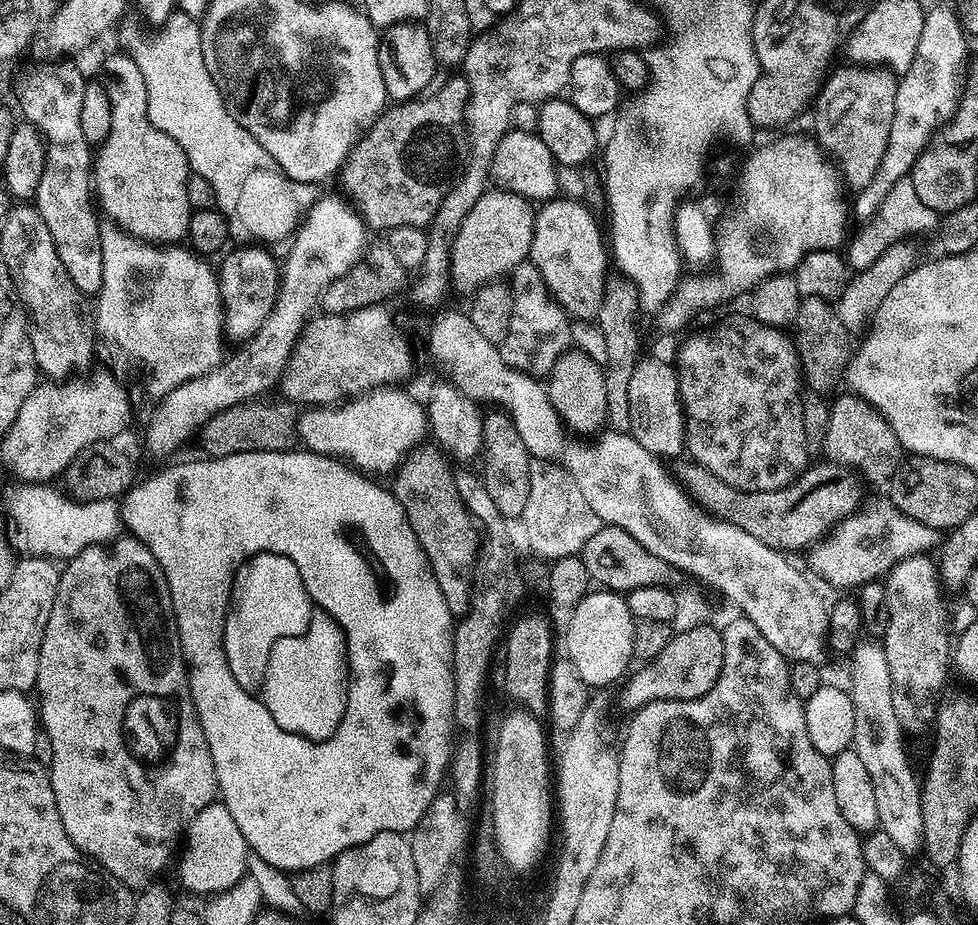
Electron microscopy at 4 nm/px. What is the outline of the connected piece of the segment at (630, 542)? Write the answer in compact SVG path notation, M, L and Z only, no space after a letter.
M605 526L600 528L594 537L596 540L590 538L592 548L588 548L588 563L585 566L591 579L601 589L617 594L627 594L644 586L660 586L676 590L679 589L679 584L686 580L685 573L670 562L662 562L658 554L650 554L650 550L646 550L642 542L630 538L626 530Z

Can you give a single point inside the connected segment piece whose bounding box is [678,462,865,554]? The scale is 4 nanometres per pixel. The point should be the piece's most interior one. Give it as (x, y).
(800, 515)

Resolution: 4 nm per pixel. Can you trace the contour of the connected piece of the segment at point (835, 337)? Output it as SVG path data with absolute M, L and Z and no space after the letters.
M813 296L801 299L794 323L794 343L800 355L803 379L813 391L824 394L827 388L834 387L839 380L841 383L854 351L854 344L848 338L850 331L842 324L835 307L829 301Z

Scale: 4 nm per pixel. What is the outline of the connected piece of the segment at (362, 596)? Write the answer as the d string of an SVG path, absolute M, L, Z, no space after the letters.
M289 450L289 451L287 451L287 452L243 452L243 453L242 453L242 454L230 454L230 455L229 455L229 456L218 456L218 457L215 457L215 458L203 458L203 459L204 459L204 460L188 460L188 461L186 461L186 462L185 462L185 464L172 464L172 465L170 465L170 466L169 466L169 468L164 468L164 469L162 469L162 470L161 470L161 472L156 472L156 473L154 473L154 474L153 474L153 476L152 476L152 477L150 477L150 478L149 478L149 480L144 480L144 481L142 481L142 482L141 482L141 484L140 484L140 481L139 481L139 482L136 482L136 483L133 483L133 485L132 485L132 487L131 487L131 488L129 488L129 489L128 489L128 491L127 491L127 492L125 492L125 493L124 493L124 495L123 495L123 497L122 497L122 499L121 499L121 500L120 500L120 501L119 501L119 504L118 504L118 507L119 507L119 510L120 510L120 523L121 523L121 525L123 525L123 527L124 527L124 528L125 528L125 529L127 529L127 531L128 531L128 528L129 528L129 530L130 530L130 531L132 531L132 532L129 532L129 533L131 533L131 535L132 535L132 536L133 536L133 537L135 537L135 539L138 539L138 540L141 540L141 542L142 542L142 543L144 543L144 545L146 545L146 546L147 546L147 548L148 548L148 549L149 549L149 550L150 550L150 554L154 554L154 558L155 558L155 559L156 559L156 561L157 561L157 562L158 562L158 566L159 566L159 567L160 567L160 569L161 569L161 570L162 570L162 574L163 574L163 575L164 575L164 577L165 577L165 578L166 578L166 582L167 582L167 583L168 583L168 589L169 589L169 590L170 590L170 598L171 598L171 599L172 599L172 605L173 605L173 606L174 606L174 614L175 614L175 615L176 615L176 625L177 625L177 626L178 626L178 634L179 634L179 635L180 635L180 645L181 645L181 646L182 646L182 650L183 650L183 651L184 651L184 663L185 663L185 664L187 664L187 666L188 666L188 685L189 685L189 686L190 686L190 690L191 690L191 691L192 691L192 701L193 701L193 702L194 702L194 706L195 706L195 707L196 707L196 713L197 713L197 714L198 714L198 718L199 718L199 719L200 719L200 725L201 725L201 726L202 726L202 730L203 730L203 731L204 731L204 733L205 733L205 734L206 734L206 746L210 746L210 758L214 758L214 770L215 770L215 771L216 771L216 786L217 786L217 789L218 789L218 796L219 796L219 799L220 799L220 800L221 800L221 801L222 801L222 802L223 802L223 804L224 804L224 805L226 805L226 806L227 806L227 808L228 808L228 809L229 809L229 810L230 810L230 814L234 814L234 822L238 822L238 830L242 830L242 838L246 838L246 842L247 842L247 843L248 843L248 847L249 847L249 849L250 849L250 851L251 851L251 852L253 852L253 853L254 853L254 854L258 854L258 858L262 858L262 862L270 862L270 866L274 866L274 867L275 867L275 868L281 868L281 869L282 869L282 871L284 871L284 872L287 872L287 873L289 873L289 874L295 874L295 873L298 873L298 872L301 872L301 871L302 871L302 870L306 870L306 869L307 869L307 868L316 868L316 867L317 867L317 866L319 866L319 865L320 865L320 864L328 864L328 863L329 863L329 862L332 862L332 861L334 861L334 860L335 860L335 859L336 859L336 857L338 857L338 856L340 856L340 855L341 855L341 854L342 854L342 853L343 853L343 852L344 852L344 851L346 851L346 850L350 850L350 849L351 849L351 848L354 848L354 847L357 847L357 846L358 846L358 845L359 845L359 844L362 844L362 843L365 843L365 842L366 842L366 841L367 841L367 840L368 840L368 839L372 839L372 838L374 838L374 836L375 836L375 835L376 835L376 834L378 834L378 833L379 833L379 832L380 832L380 831L394 831L394 832L398 832L398 833L403 833L403 834L408 834L408 833L411 833L411 831L412 831L412 829L413 829L413 828L415 828L415 827L416 827L416 823L417 823L417 822L418 822L418 821L420 821L420 819L421 819L421 818L422 818L422 814L426 814L426 810L427 810L427 809L428 809L428 807L429 807L429 806L430 806L430 805L431 805L431 804L432 804L432 803L433 803L433 802L434 802L434 798L435 798L435 797L436 797L436 796L437 796L437 794L438 794L438 793L439 793L439 792L440 792L440 791L441 791L441 788L442 788L442 785L440 785L440 783L442 783L442 782L443 782L443 780L444 780L444 783L445 783L445 780L446 780L446 773L447 773L447 772L448 772L448 771L449 771L449 768L450 768L450 761L451 761L451 760L452 760L452 759L453 759L453 756L454 756L454 743L453 743L453 744L452 744L452 736L453 736L453 737L454 737L454 725L453 725L453 717L452 717L452 716L453 716L453 714L454 714L454 692L455 692L455 682L454 682L454 674L453 674L453 673L452 673L452 635L453 635L453 627L454 627L454 617L453 617L453 615L452 615L452 611L450 611L450 609L449 609L449 608L448 608L448 607L447 607L447 606L446 606L446 602L445 602L445 601L444 601L444 599L443 599L443 598L442 598L442 590L438 590L438 582L437 582L437 581L436 581L436 579L435 579L435 578L434 578L434 574L433 574L433 573L432 573L432 568L431 568L431 566L429 566L429 565L428 565L428 559L427 559L427 558L426 558L426 554L425 554L425 553L424 553L424 551L423 551L423 550L422 550L422 546L421 546L421 545L420 545L420 543L419 543L419 542L418 542L418 538L417 538L417 537L416 537L416 535L415 535L415 534L414 534L414 530L410 530L410 522L409 522L409 521L408 521L408 519L407 519L407 518L406 518L406 510L402 510L402 506L401 506L401 505L400 505L400 503L399 503L399 502L398 502L398 498L397 498L397 497L396 497L396 494L395 494L395 491L392 491L392 490L389 490L389 489L388 489L388 492L387 492L387 490L386 490L386 489L384 489L384 488L383 488L383 486L382 486L382 485L380 485L380 484L383 484L383 483L380 483L380 482L377 482L377 481L376 481L376 480L375 480L375 479L372 479L372 478L369 478L369 477L368 477L368 476L367 476L367 475L365 475L365 473L363 473L363 472L361 472L361 471L359 471L359 470L357 470L357 469L355 469L355 468L353 468L353 467L351 467L351 466L349 466L349 465L347 465L347 464L345 464L345 463L343 463L343 462L341 462L341 461L339 461L339 460L337 460L337 459L335 459L335 458L333 458L333 457L330 457L330 456L320 456L320 455L318 455L318 453L317 453L317 452L309 452L309 451L307 451L307 450L299 450L299 451L300 451L300 452L296 452L296 451L297 451L297 450Z

